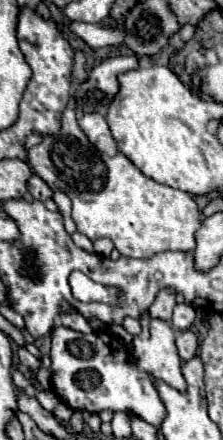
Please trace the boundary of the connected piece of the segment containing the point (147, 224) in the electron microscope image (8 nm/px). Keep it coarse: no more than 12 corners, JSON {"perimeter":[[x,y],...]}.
{"perimeter":[[76,123],[28,149],[78,233],[124,257],[194,251],[194,197]]}

